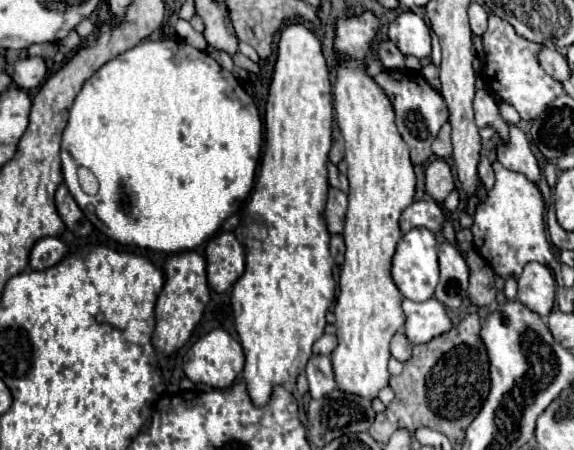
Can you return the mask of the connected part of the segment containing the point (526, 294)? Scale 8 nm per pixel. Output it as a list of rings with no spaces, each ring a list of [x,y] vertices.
[[[528,262],[518,280],[518,300],[540,316],[548,316],[554,306],[556,280],[540,262]]]

